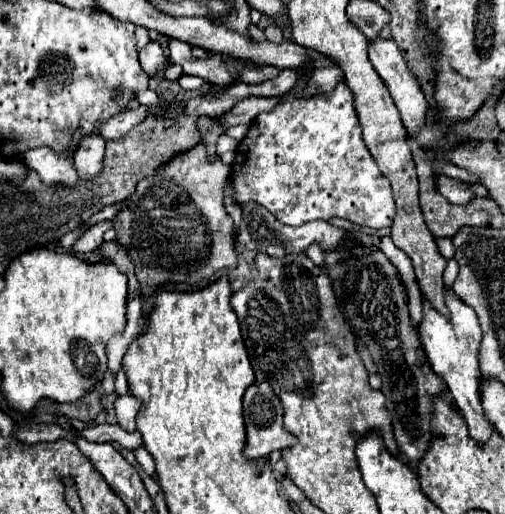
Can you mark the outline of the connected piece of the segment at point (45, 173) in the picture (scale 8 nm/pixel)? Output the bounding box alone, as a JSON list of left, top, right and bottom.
[22,148,79,188]

